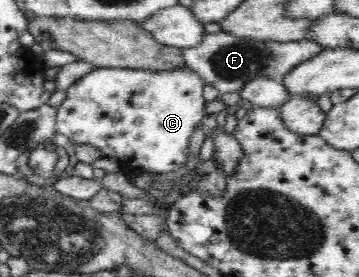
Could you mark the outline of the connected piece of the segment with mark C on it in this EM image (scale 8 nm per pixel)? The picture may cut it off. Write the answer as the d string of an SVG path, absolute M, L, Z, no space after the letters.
M188 67L171 71L95 68L66 90L67 99L58 108L56 132L76 145L93 145L103 156L116 157L121 172L140 174L143 180L159 173L179 170L188 161L189 138L207 116L207 103L203 98L205 85L201 76Z

